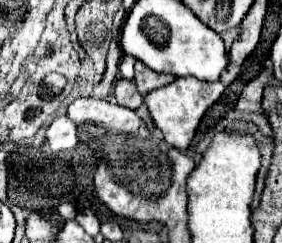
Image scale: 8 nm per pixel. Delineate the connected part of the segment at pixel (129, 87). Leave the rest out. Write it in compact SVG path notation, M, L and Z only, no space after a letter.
M120 78L114 84L114 98L120 106L126 106L130 110L136 110L142 104L142 96L136 90L136 84L132 80Z

